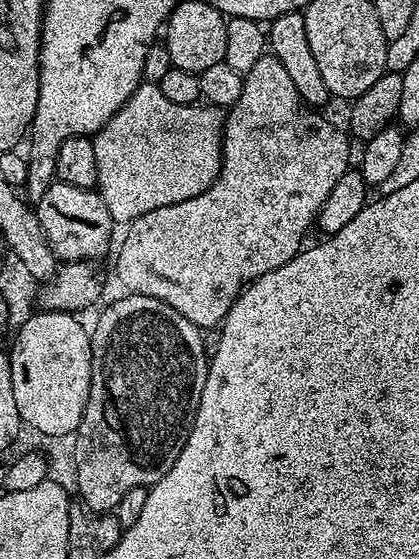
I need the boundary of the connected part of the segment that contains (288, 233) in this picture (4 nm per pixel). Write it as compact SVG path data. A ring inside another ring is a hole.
M263 58L252 66L250 72L242 78L242 98L236 101L232 114L227 115L224 120L224 170L219 172L218 180L204 194L196 198L188 198L188 202L178 202L172 206L164 206L157 212L144 214L139 220L133 220L128 225L130 236L122 240L122 284L127 293L136 296L147 296L156 298L172 310L180 310L188 322L192 322L200 329L217 329L222 321L226 319L228 310L234 305L234 300L242 293L242 289L259 276L268 274L280 266L284 266L297 256L300 251L302 239L306 236L306 227L313 225L316 213L322 208L322 203L328 198L330 188L336 186L336 182L351 167L350 158L346 155L346 149L352 143L351 137L345 131L342 132L334 124L329 124L322 117L323 113L310 107L305 100L300 98L296 85L292 78L282 68L281 62L273 58Z

